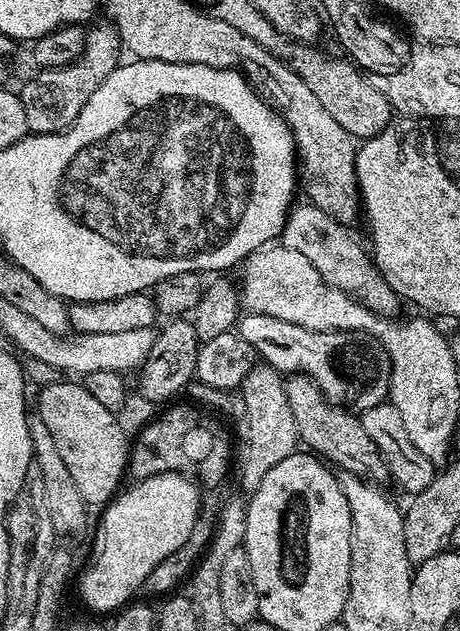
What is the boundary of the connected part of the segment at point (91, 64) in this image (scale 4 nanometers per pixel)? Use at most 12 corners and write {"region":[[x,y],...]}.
{"region":[[115,24],[81,57],[44,66],[19,96],[33,135],[64,131],[121,62]]}

